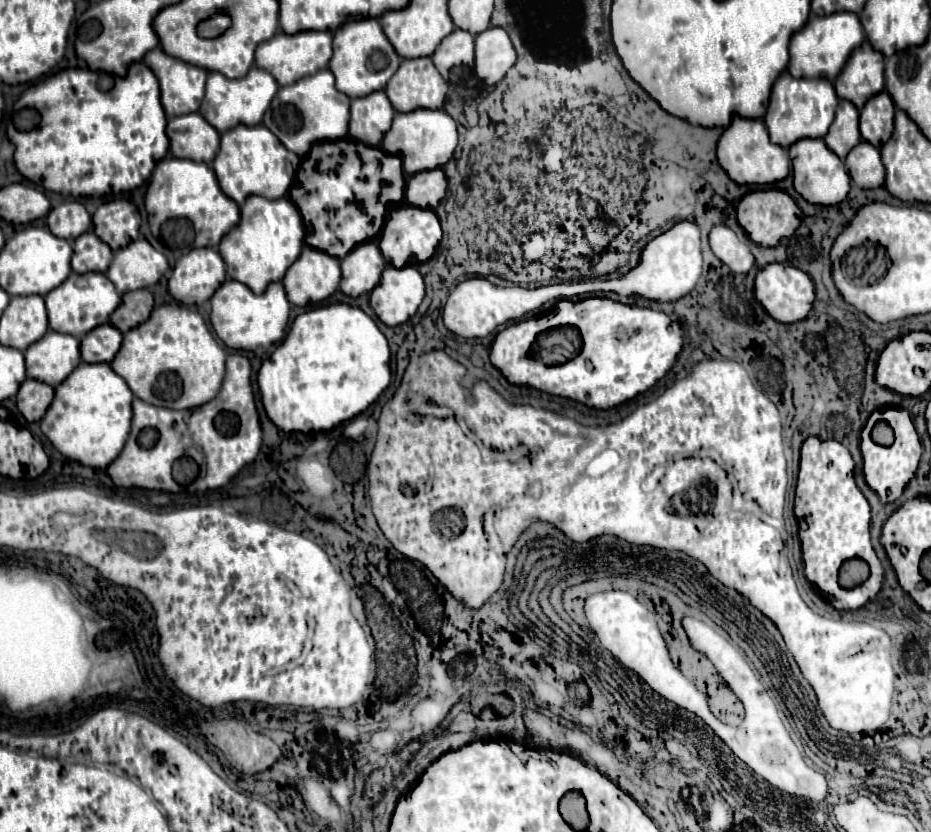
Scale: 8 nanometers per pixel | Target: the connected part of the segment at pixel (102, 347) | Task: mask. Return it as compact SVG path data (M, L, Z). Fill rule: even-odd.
M103 324L99 328L93 328L83 340L81 340L81 358L83 362L111 362L121 348L121 332L111 326Z

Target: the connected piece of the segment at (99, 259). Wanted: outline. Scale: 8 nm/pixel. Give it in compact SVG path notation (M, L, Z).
M85 232L75 240L73 246L73 258L71 258L71 268L77 274L85 272L105 272L109 262L111 262L111 248L103 244L93 232Z

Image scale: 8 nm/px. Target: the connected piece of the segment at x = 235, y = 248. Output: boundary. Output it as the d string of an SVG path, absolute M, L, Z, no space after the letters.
M249 196L241 206L241 222L223 236L219 254L223 256L227 276L247 284L255 294L265 292L267 284L283 280L287 268L297 260L303 248L303 218L291 198L267 200L263 196Z

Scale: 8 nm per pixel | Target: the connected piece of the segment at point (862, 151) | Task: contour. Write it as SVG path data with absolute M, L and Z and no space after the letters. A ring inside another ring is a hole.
M861 140L845 158L851 180L859 188L879 188L885 180L885 168L878 148Z

